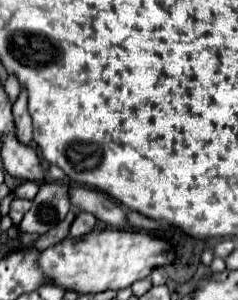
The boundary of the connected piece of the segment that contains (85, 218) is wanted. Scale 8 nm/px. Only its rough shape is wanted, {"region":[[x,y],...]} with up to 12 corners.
{"region":[[77,210],[69,236],[79,238],[93,230],[97,218]]}

